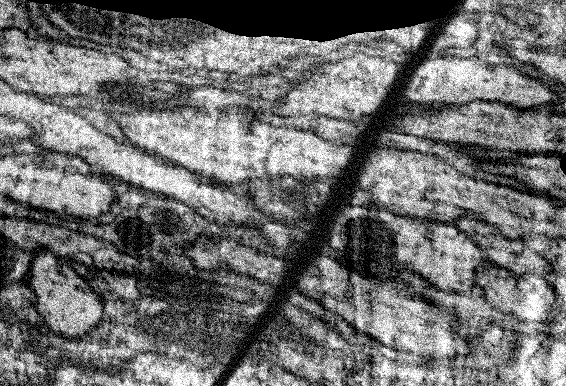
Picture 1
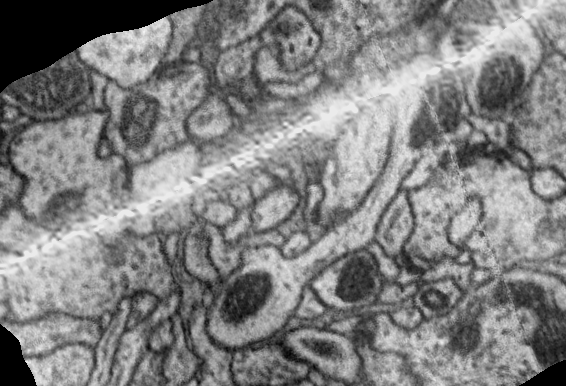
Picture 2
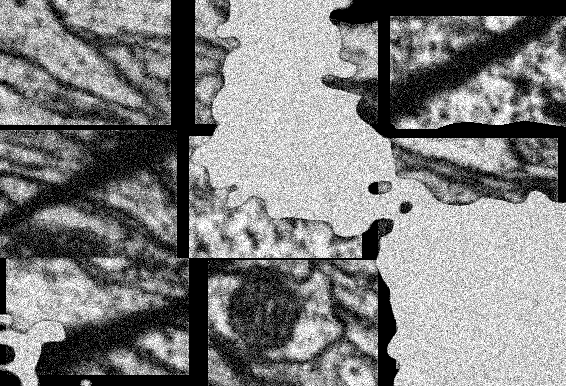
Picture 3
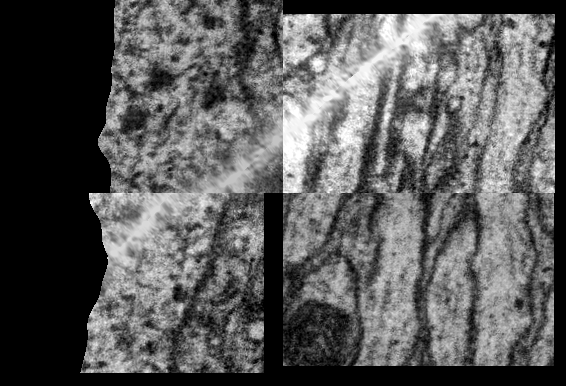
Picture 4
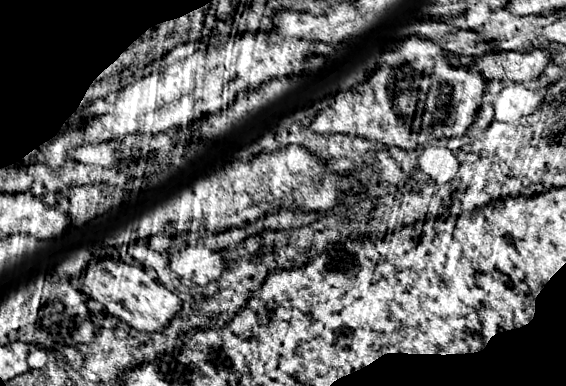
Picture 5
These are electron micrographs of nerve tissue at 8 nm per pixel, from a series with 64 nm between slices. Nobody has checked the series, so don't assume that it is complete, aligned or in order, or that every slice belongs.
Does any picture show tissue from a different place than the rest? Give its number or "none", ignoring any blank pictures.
2

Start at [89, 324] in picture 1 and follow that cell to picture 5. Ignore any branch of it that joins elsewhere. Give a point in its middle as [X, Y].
[137, 298]

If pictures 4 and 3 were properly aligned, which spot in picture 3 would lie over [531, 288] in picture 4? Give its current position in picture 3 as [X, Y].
[36, 259]

